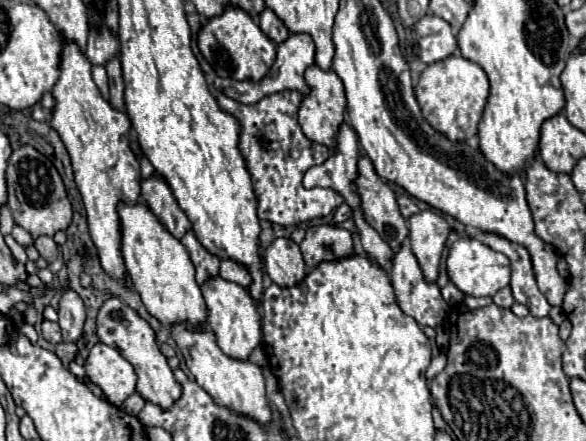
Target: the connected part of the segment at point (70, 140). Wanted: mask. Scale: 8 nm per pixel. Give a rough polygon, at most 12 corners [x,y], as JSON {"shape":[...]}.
{"shape":[[63,45],[51,125],[71,155],[91,241],[129,275],[119,205],[141,199],[129,117]]}

